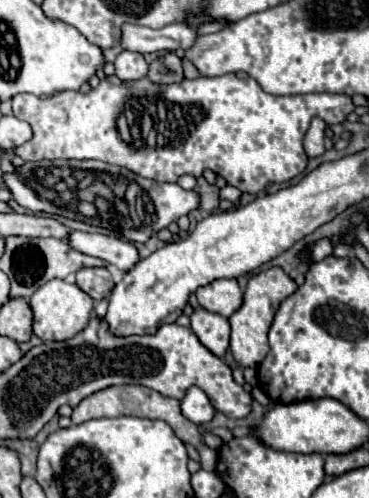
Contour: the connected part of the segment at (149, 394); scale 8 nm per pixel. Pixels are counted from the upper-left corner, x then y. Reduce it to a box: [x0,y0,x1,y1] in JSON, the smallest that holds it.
[72,385,218,471]

